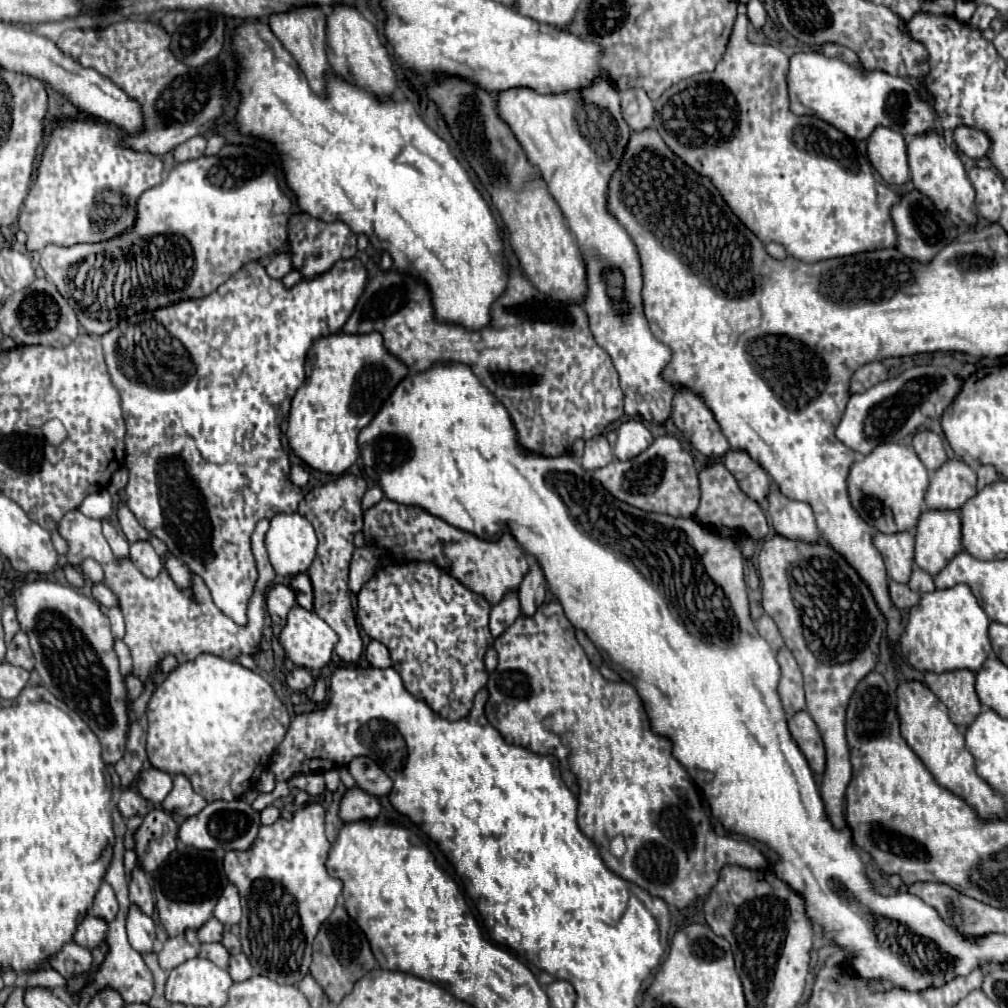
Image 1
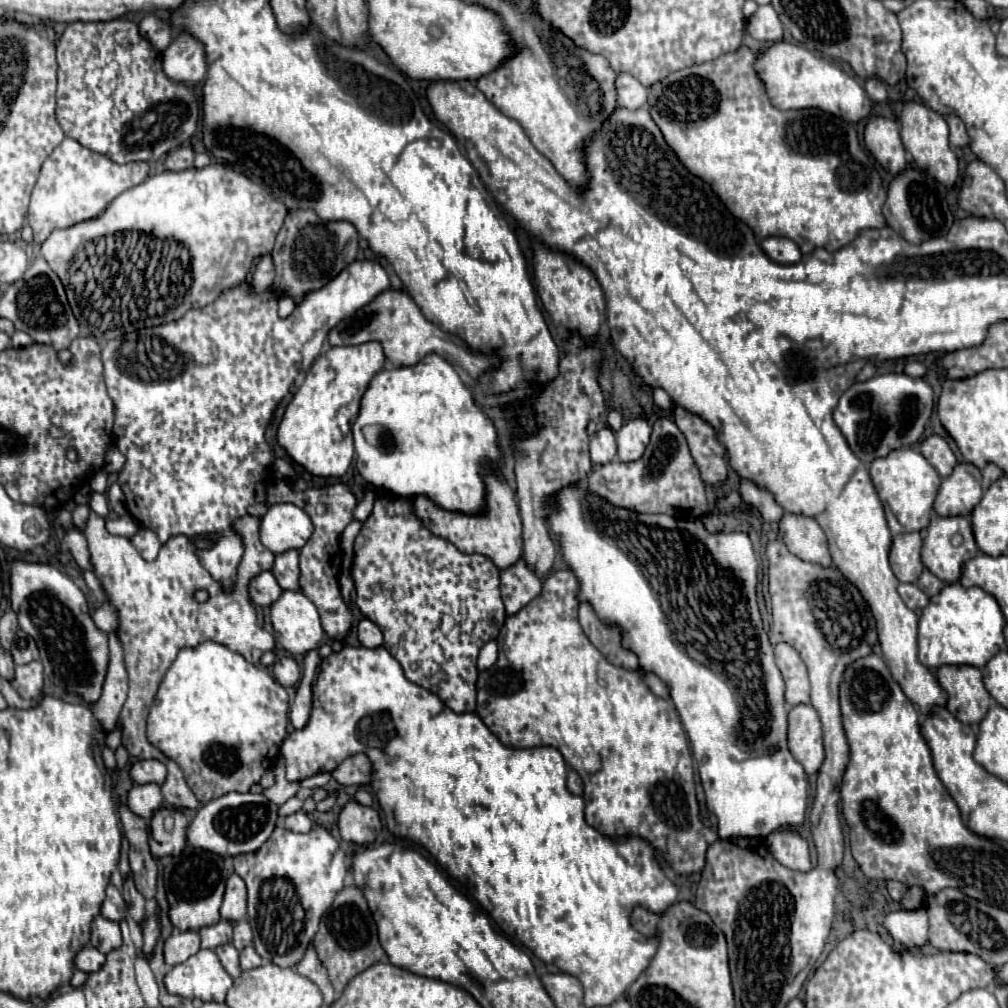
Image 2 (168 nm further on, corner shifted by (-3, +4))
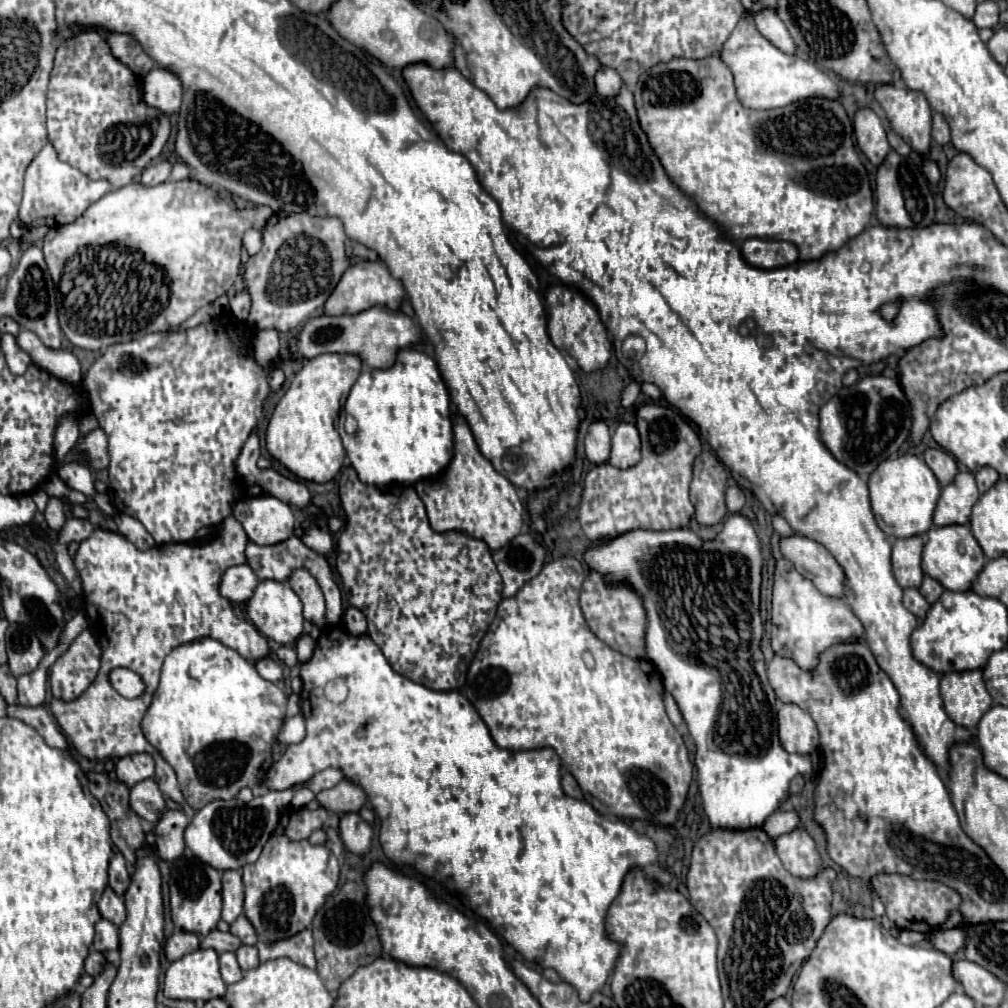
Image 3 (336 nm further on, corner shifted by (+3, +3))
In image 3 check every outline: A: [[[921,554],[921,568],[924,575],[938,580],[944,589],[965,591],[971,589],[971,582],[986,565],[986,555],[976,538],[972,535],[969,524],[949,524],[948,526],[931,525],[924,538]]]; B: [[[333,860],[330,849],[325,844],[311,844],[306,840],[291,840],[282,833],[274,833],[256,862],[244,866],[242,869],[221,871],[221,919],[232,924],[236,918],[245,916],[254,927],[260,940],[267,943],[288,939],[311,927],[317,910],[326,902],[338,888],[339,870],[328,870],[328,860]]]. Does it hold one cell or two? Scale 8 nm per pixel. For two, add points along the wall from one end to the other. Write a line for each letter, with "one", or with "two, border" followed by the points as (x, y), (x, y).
A: one
B: two, border (240, 870), (241, 882), (244, 888), (243, 914)

